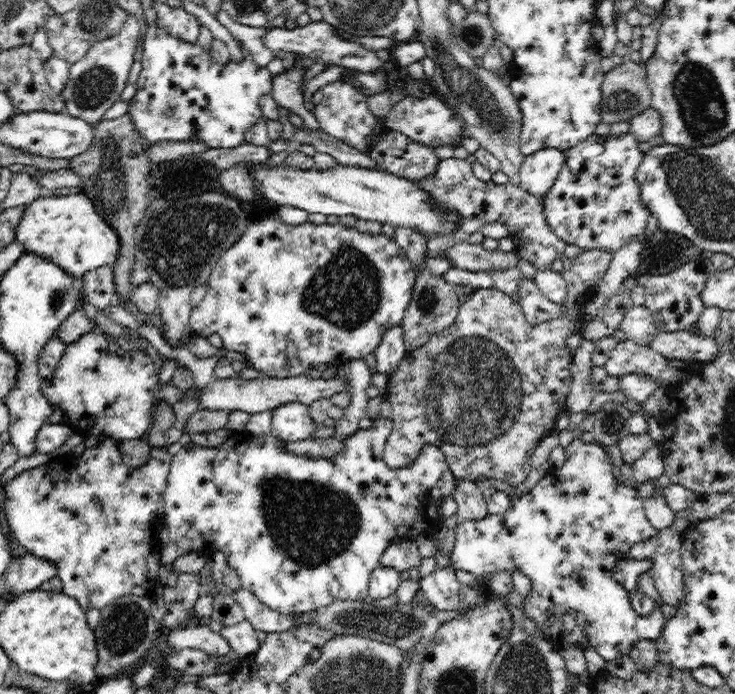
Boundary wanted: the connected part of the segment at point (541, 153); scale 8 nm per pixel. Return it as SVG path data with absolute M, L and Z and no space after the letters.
M546 147L529 154L518 174L518 186L530 194L542 197L563 169L565 154L560 149Z

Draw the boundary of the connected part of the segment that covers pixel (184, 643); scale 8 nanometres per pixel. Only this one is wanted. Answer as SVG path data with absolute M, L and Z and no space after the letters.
M202 625L170 630L165 637L164 644L166 644L166 648L175 651L193 648L203 650L210 656L232 654L232 650L223 636L212 631L210 627Z

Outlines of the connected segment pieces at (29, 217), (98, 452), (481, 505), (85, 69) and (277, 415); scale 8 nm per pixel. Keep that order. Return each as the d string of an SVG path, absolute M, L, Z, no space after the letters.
M84 194L42 196L24 207L14 238L24 248L24 254L36 255L50 262L70 277L80 280L89 271L114 265L120 240L108 223L95 211Z
M100 433L97 445L85 449L84 452L82 452L82 456L78 455L78 460L76 460L72 466L62 468L60 472L56 472L54 468L48 468L48 463L44 463L41 466L20 472L20 474L12 478L12 480L4 486L6 490L5 511L8 524L10 525L10 531L12 532L13 542L26 548L26 552L32 556L36 555L42 560L47 560L52 566L55 566L56 576L58 576L58 580L62 583L61 593L75 598L79 602L80 608L85 611L100 610L107 604L110 604L112 600L116 600L116 598L124 595L154 598L161 588L159 584L160 566L164 564L162 564L160 558L162 558L162 548L164 544L160 542L158 533L165 522L163 494L167 485L167 476L170 470L172 456L168 453L167 446L163 449L154 449L151 452L150 458L148 458L148 462L146 462L144 466L132 468L123 461L119 443L120 440L117 438L106 433Z
M456 479L451 497L457 504L459 520L476 520L484 518L487 514L487 502L482 491L466 479Z
M128 14L116 36L95 42L84 57L70 65L67 83L62 87L60 94L65 112L92 124L100 120L102 114L114 104L124 88L139 36L141 26L138 16Z
M298 402L274 408L271 421L271 433L285 443L314 439L314 432L318 430L308 407Z

